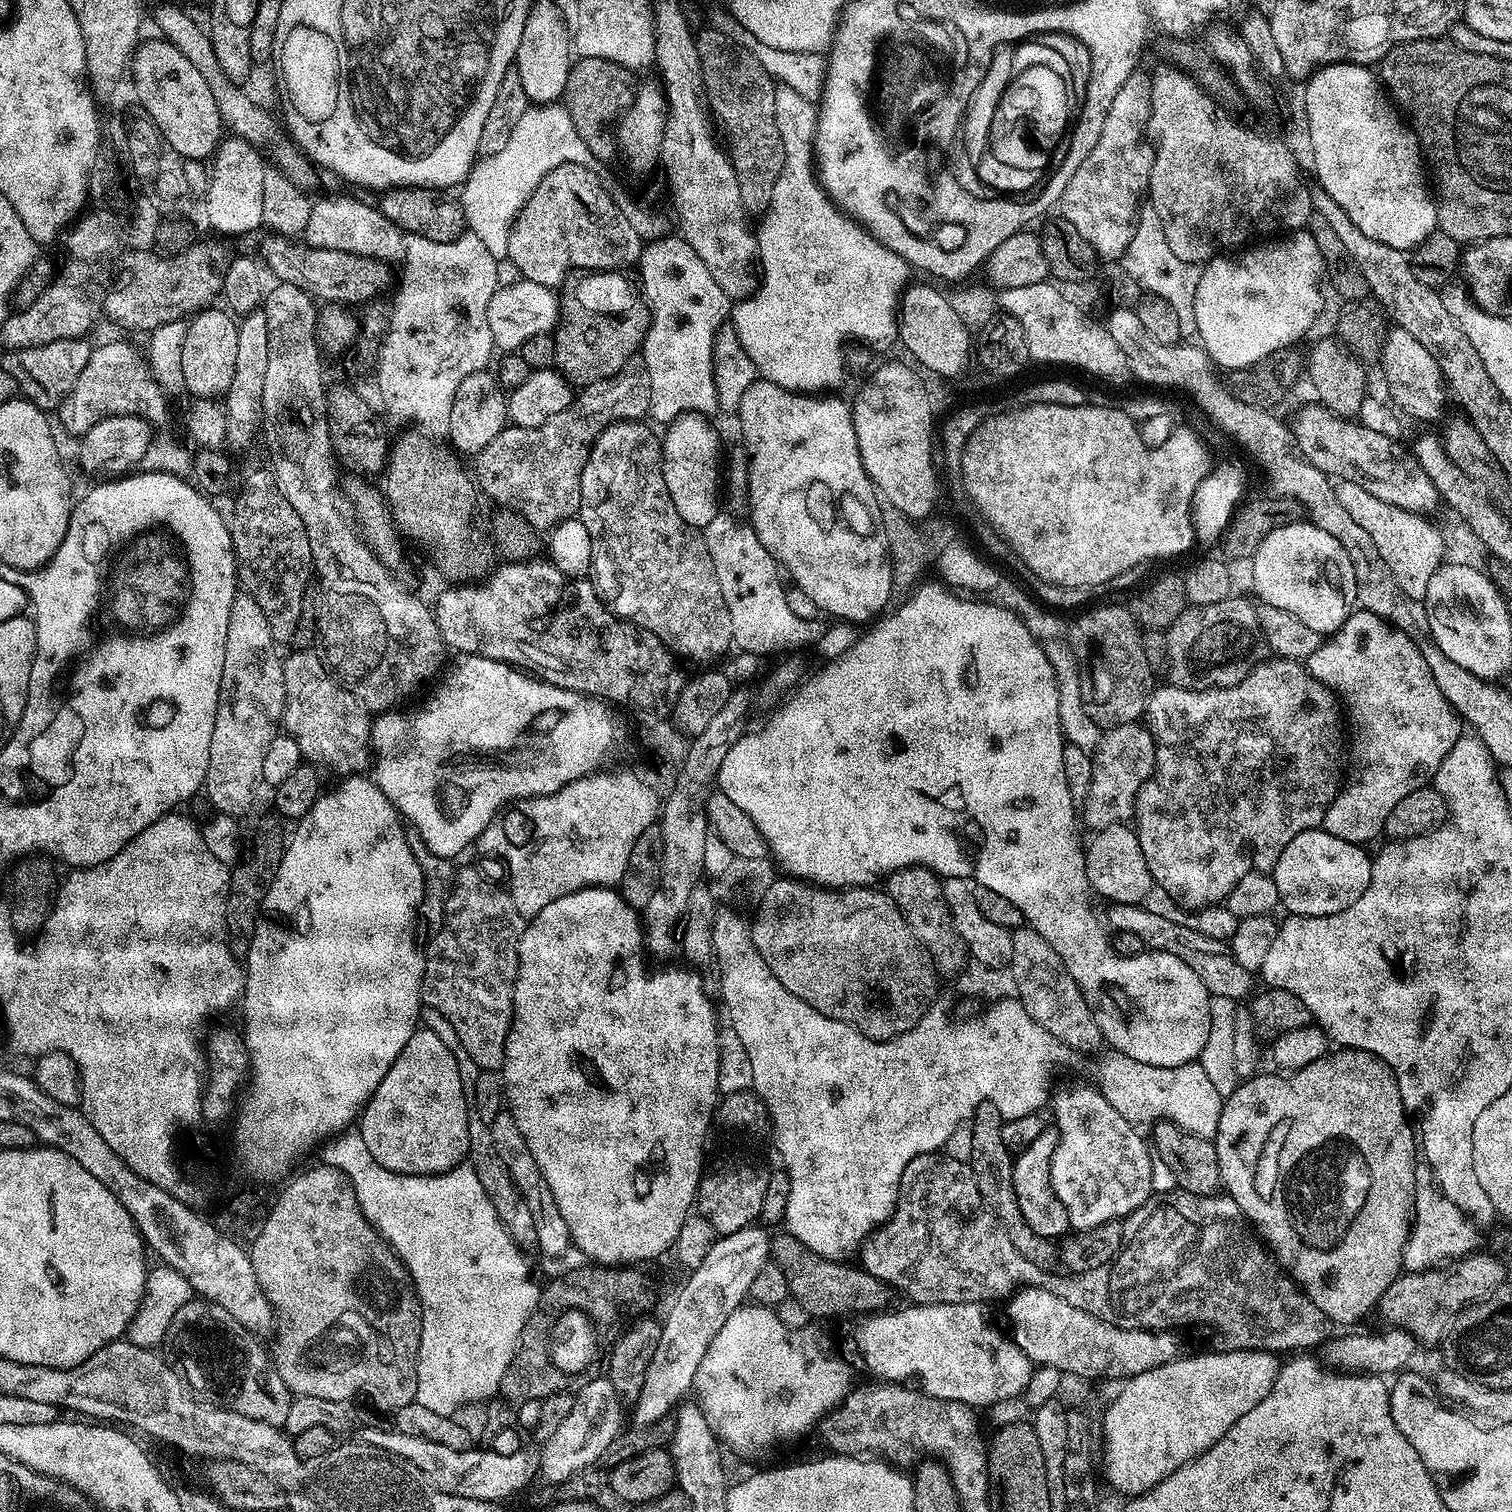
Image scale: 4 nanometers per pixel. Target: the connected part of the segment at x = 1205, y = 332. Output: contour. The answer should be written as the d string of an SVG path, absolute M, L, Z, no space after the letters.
M1297 230L1252 247L1241 251L1239 255L1215 256L1200 269L1198 290L1194 294L1196 336L1212 363L1221 369L1249 368L1254 362L1295 345L1299 336L1307 334L1308 327L1315 322L1316 311L1320 308L1319 282L1322 282L1324 263L1318 254L1317 243L1309 232Z

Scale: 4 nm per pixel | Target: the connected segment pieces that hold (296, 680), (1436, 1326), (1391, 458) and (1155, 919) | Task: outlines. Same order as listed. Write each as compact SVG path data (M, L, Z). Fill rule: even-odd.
M292 650L283 657L284 666L284 719L282 728L287 735L295 737L298 750L307 763L316 765L325 773L337 772L337 777L347 778L364 774L370 768L372 747L372 720L364 705L344 689L344 685L328 671L323 659L312 650Z
M1477 1250L1461 1255L1452 1262L1457 1264L1433 1266L1425 1272L1404 1272L1397 1276L1394 1282L1390 1282L1386 1294L1382 1294L1378 1312L1389 1320L1387 1323L1391 1327L1409 1332L1421 1345L1439 1345L1445 1339L1452 1321L1465 1306L1490 1296L1501 1287L1500 1282L1504 1278L1506 1267L1499 1255L1491 1256L1484 1251ZM1448 1266L1449 1268L1444 1268Z
M1312 402L1297 414L1294 435L1300 453L1329 478L1358 486L1366 494L1374 494L1374 498L1382 498L1382 502L1390 502L1390 506L1398 506L1415 516L1427 517L1432 514L1428 512L1441 507L1438 490L1426 478L1426 470L1418 466L1411 451L1405 445L1403 448L1399 439L1386 432L1370 430L1355 419L1336 416L1329 408Z
M1112 904L1109 909L1109 925L1107 924L1109 929L1135 934L1137 938L1142 938L1145 949L1174 954L1174 958L1182 958L1182 962L1186 962L1186 966L1190 966L1190 970L1194 970L1194 974L1202 978L1212 996L1240 1002L1243 1001L1240 1000L1243 996L1248 998L1253 995L1253 972L1246 970L1246 966L1242 966L1242 962L1238 962L1232 956L1231 947L1225 941L1206 938L1206 934L1198 934L1186 926L1178 926L1178 922L1170 922L1159 914L1150 914L1150 910L1142 910L1137 904Z

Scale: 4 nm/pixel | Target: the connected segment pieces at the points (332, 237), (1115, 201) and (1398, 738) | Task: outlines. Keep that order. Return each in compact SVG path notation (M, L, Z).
M328 196L325 200L316 200L310 210L310 222L306 222L302 233L303 243L311 248L330 248L343 251L351 251L355 256L371 256L376 260L396 260L403 261L404 258L404 237L405 233L400 231L394 222L390 222L380 213L379 207L363 204L360 200L355 200L352 196Z
M1140 70L1133 72L1131 78L1122 86L1122 90L1114 94L1114 102L1106 114L1106 122L1102 122L1102 134L1098 134L1098 142L1094 142L1094 150L1090 150L1090 154L1086 154L1086 162L1082 162L1078 170L1074 170L1074 178L1066 182L1066 190L1062 190L1058 201L1059 215L1066 222L1070 222L1070 226L1074 226L1074 230L1078 230L1078 234L1082 234L1086 242L1090 242L1090 246L1094 246L1096 255L1101 261L1114 259L1117 261L1123 257L1125 249L1128 248L1138 215L1136 202L1140 196L1142 198L1142 193L1148 187L1148 175L1152 169L1154 148L1146 139L1148 84L1145 83L1145 73L1144 76L1142 73L1143 71Z
M1351 612L1342 627L1310 654L1306 667L1313 679L1336 693L1346 713L1347 735L1348 732L1352 735L1352 765L1349 768L1347 765L1346 779L1326 810L1322 827L1325 832L1334 834L1334 838L1342 838L1342 842L1364 846L1369 843L1367 840L1383 833L1390 810L1394 810L1410 790L1433 783L1438 766L1442 766L1442 758L1446 758L1450 746L1460 740L1462 721L1450 702L1446 702L1442 690L1438 690L1416 644L1404 632L1369 612Z

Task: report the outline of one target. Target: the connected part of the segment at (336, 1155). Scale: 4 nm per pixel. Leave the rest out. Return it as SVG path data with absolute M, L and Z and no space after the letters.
M345 1130L331 1137L324 1145L326 1163L331 1168L336 1168L348 1177L352 1183L352 1189L356 1195L358 1206L362 1214L374 1229L375 1235L380 1236L396 1251L398 1259L404 1263L404 1268L408 1271L408 1276L412 1279L412 1284L416 1287L414 1291L415 1299L418 1301L418 1323L420 1325L420 1345L416 1347L416 1399L415 1403L421 1404L426 1410L432 1410L434 1414L455 1417L459 1408L464 1408L467 1404L487 1402L500 1391L500 1383L510 1366L510 1362L516 1353L516 1343L520 1341L522 1326L526 1326L528 1313L533 1311L540 1304L541 1285L535 1284L528 1275L532 1268L528 1265L528 1260L524 1257L525 1249L514 1242L514 1238L506 1230L506 1226L498 1218L498 1210L494 1210L494 1202L482 1190L482 1182L478 1182L478 1174L474 1174L471 1163L459 1164L456 1168L451 1168L448 1172L439 1172L437 1176L403 1176L397 1172L386 1170L374 1162L370 1150L366 1150L366 1142L362 1142L362 1134L358 1130Z

